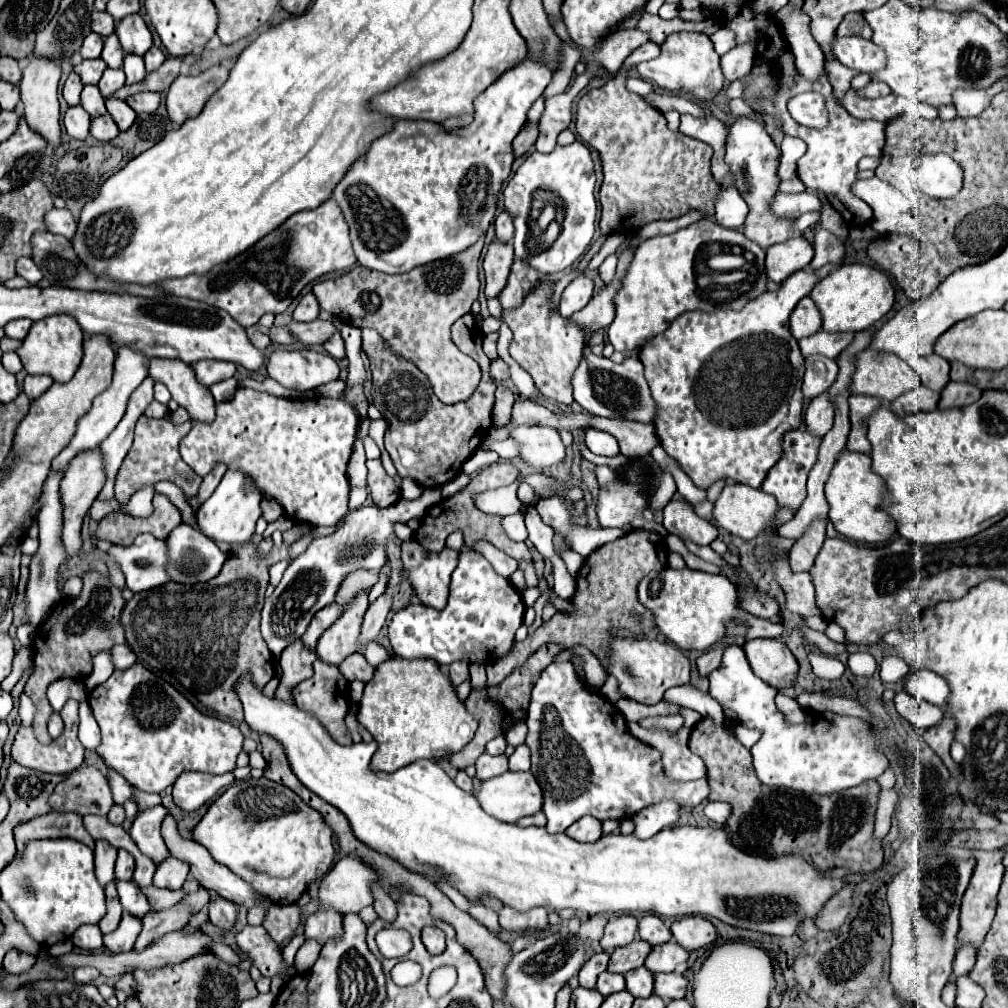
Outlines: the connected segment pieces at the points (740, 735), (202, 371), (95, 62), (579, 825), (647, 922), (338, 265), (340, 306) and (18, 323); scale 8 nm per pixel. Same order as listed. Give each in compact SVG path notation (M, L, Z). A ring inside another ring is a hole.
M736 725L736 727L732 729L732 733L734 733L734 737L736 737L746 749L750 749L750 747L758 741L758 733L756 733L756 729L744 729L742 725Z
M198 361L192 365L198 383L210 387L214 383L220 383L224 379L230 379L236 373L236 365L228 361Z
M88 59L88 61L74 65L74 71L80 75L84 85L96 85L100 81L104 69L106 69L106 65L102 59Z
M582 817L580 821L572 823L566 831L568 837L582 841L582 843L596 843L602 837L602 823L596 821L596 817Z
M644 915L638 923L638 935L642 941L650 945L660 945L672 939L670 929L664 925L664 921L658 915Z
M332 197L320 207L300 211L284 221L272 235L266 235L258 245L250 247L240 257L214 267L206 275L188 275L182 279L162 281L170 295L188 297L204 303L212 303L228 311L242 327L256 325L264 313L282 313L294 301L294 297L314 279L332 271L350 271L356 265L352 251L348 223L344 221L338 201Z
M484 237L462 253L414 267L404 275L386 275L358 265L338 279L316 283L312 291L326 313L356 327L376 329L398 355L414 361L416 367L428 375L440 401L458 403L476 391L480 367L452 343L450 327L468 313L478 299L478 259L482 245Z
M16 319L12 323L8 323L4 329L6 329L6 335L12 337L12 339L24 339L30 331L30 325L32 321L30 319Z

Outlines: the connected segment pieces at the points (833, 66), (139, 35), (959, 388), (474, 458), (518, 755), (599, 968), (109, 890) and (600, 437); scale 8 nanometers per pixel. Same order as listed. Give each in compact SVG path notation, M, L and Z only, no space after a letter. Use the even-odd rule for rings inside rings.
M832 57L832 61L824 63L824 67L826 67L826 71L828 71L828 81L830 81L832 89L834 89L834 99L836 99L838 105L842 105L840 97L844 95L844 91L850 89L850 81L852 81L852 77L854 77L856 73L852 73L852 69L840 65L838 59L834 59L834 57Z
M128 15L116 23L116 35L124 53L144 55L152 47L152 33L140 15Z
M950 381L946 389L940 393L938 409L950 409L950 407L966 407L980 399L980 389L974 389L968 383L954 383Z
M478 448L473 455L464 463L463 472L471 475L482 468L497 462L499 456L494 451L483 451Z
M522 743L510 757L510 771L528 771L528 769L530 769L530 749L526 743Z
M594 953L580 969L580 987L586 987L586 989L594 989L596 985L596 979L602 971L606 971L606 965L608 965L608 959L610 955L608 953Z
M108 883L104 887L106 891L106 907L108 907L108 913L100 919L98 927L102 933L110 933L118 927L120 919L122 919L122 905L118 901L118 893L116 893L116 883Z
M588 427L586 429L586 447L592 453L604 455L604 457L616 457L616 455L620 455L618 441L610 433L600 431L596 427Z

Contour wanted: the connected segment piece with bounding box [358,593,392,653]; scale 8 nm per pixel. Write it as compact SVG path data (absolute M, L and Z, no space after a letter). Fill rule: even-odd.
M384 593L384 595L380 595L370 607L368 607L368 611L366 611L366 615L364 615L364 623L362 623L362 631L360 631L360 653L364 653L364 647L370 643L370 641L374 641L376 639L376 635L380 633L380 629L382 629L382 625L384 625L384 621L386 621L386 615L388 615L388 611L390 611L390 607L392 607L392 601L390 601L392 597L388 595L388 593Z

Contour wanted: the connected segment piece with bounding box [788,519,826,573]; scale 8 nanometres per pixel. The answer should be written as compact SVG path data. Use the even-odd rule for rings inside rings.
M816 519L806 529L806 533L794 541L792 549L788 551L790 567L792 571L810 571L816 559L816 551L820 551L820 545L826 537L826 519Z

